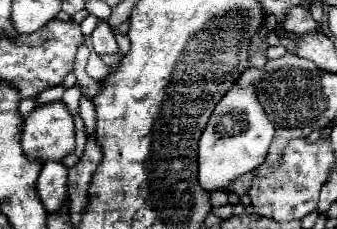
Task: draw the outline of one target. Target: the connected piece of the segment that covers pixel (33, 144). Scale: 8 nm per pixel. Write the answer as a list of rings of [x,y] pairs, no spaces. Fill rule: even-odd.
[[[55,100],[35,110],[23,122],[21,134],[23,152],[29,158],[61,160],[75,150],[75,126],[73,116],[63,100]]]

